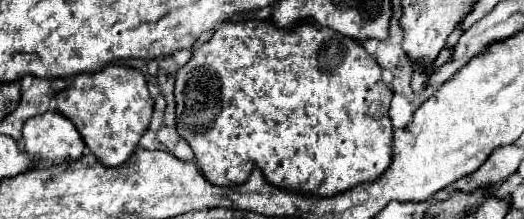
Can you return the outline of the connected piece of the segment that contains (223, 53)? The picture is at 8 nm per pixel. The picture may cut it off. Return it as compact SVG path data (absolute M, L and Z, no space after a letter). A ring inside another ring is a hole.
M248 20L248 22L224 22L216 28L214 36L202 44L200 48L194 50L190 62L186 66L182 66L176 74L176 122L178 122L178 134L192 146L194 154L196 154L196 164L202 170L204 178L216 186L236 186L242 184L244 180L248 180L248 174L252 174L254 168L260 168L264 178L272 184L272 186L280 186L280 190L290 190L296 194L310 194L310 196L318 196L318 198L330 198L336 196L340 192L346 192L348 188L354 188L356 184L364 184L364 182L372 182L376 180L392 162L392 124L390 124L390 116L388 116L388 108L390 108L390 100L392 100L392 90L382 82L380 78L382 70L376 64L376 60L360 46L360 42L332 30L332 28L324 28L316 22L304 22L298 24L290 30L280 30L268 22L256 22L256 20ZM188 88L200 88L204 100L198 102L194 98L190 98L186 92Z

